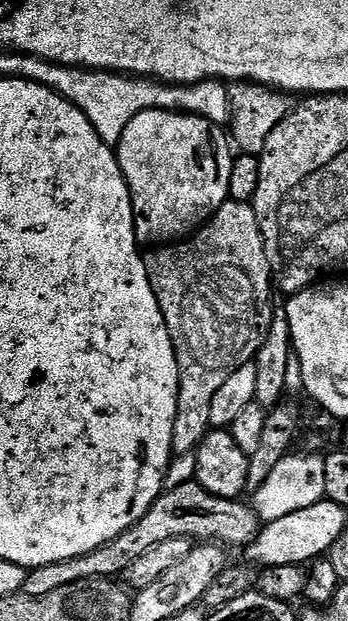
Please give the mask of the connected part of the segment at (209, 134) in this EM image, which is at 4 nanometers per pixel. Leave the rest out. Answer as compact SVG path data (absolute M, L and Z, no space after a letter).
M148 108L125 123L115 151L133 199L133 224L142 245L165 246L192 236L230 199L234 149L226 129L203 116Z

